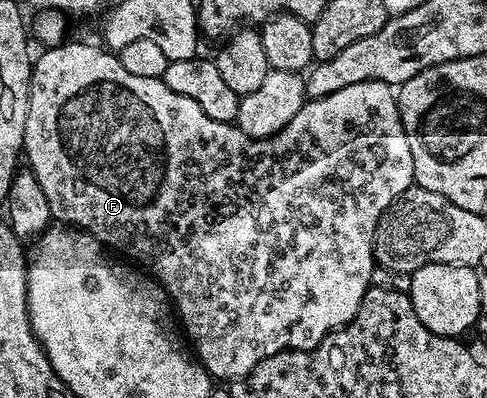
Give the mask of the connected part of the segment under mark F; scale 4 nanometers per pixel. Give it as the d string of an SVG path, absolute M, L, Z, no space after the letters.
M64 41L40 50L33 63L22 154L26 166L35 174L37 181L41 181L41 189L45 189L45 201L49 201L52 216L60 224L88 231L108 248L116 247L127 255L135 254L144 263L144 268L155 270L154 278L166 291L181 327L183 322L182 330L192 335L190 346L212 380L242 381L261 361L265 361L265 357L273 357L273 353L282 351L312 351L326 335L348 323L357 313L367 288L372 286L371 274L377 271L377 225L391 202L415 183L413 157L409 154L409 141L405 141L396 92L388 84L377 81L345 85L345 89L337 89L337 93L329 93L329 97L304 103L297 117L293 117L293 121L289 121L289 125L276 135L270 135L268 139L254 139L234 123L205 117L197 101L181 97L181 93L173 93L173 89L169 89L162 79L128 73L125 65L121 65L118 54L99 47L91 43Z

